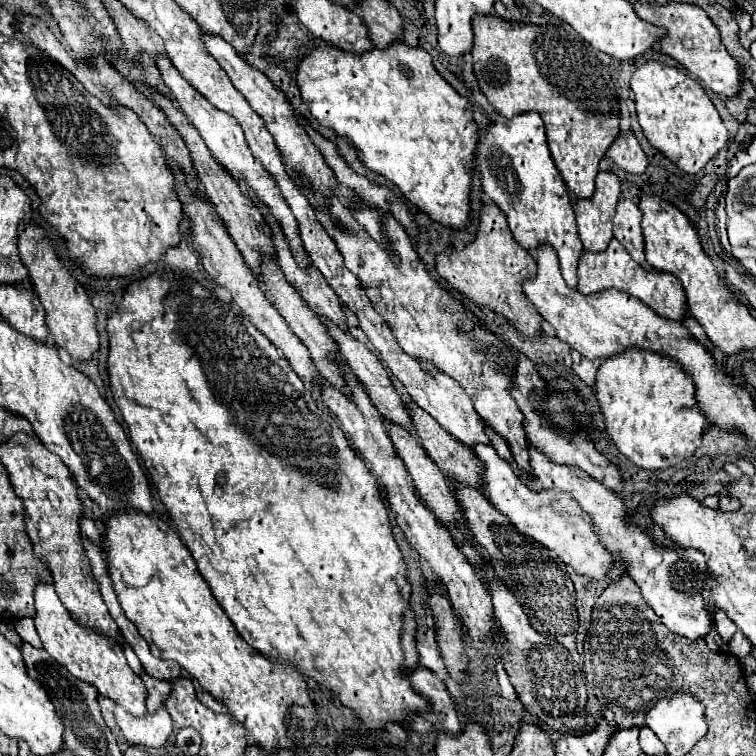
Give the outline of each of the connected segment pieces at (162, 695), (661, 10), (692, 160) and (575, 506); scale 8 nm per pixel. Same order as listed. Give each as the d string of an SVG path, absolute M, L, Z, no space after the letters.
M143 673L141 679L143 679L143 683L145 683L147 691L149 691L149 697L147 697L147 709L149 709L149 713L155 713L159 707L165 705L167 697L171 695L171 683L153 679L153 677L149 677L147 673Z
M667 3L663 7L651 5L633 5L635 13L651 25L665 27L667 35L661 39L661 51L679 61L687 71L695 73L703 85L707 85L719 97L733 97L741 91L741 69L739 63L729 55L725 45L721 43L719 29L715 29L713 21L703 13L703 9L685 3Z
M647 61L633 73L631 89L635 93L637 119L649 145L675 163L683 173L697 175L709 159L727 145L727 129L715 105L705 89L683 69Z
M475 445L475 453L483 463L483 481L487 499L491 505L511 519L511 523L525 535L535 537L535 541L543 543L549 551L553 551L565 565L573 567L577 573L589 577L589 579L605 579L607 571L615 567L613 555L601 545L599 535L593 529L591 517L579 507L579 503L573 497L567 497L567 493L559 491L531 491L519 475L513 471L513 467L497 455L493 445Z

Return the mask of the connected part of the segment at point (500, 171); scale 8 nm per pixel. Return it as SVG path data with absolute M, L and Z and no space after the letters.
M525 113L507 121L497 115L497 119L481 131L475 169L481 173L485 195L507 215L509 229L517 243L527 251L539 245L551 245L557 251L565 283L577 287L577 265L583 255L583 245L577 235L571 197L567 197L567 187L547 147L541 117L537 113Z

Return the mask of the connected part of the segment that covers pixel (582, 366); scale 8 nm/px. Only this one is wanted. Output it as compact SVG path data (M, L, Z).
M571 351L571 359L573 359L573 373L585 383L585 385L593 385L595 383L595 373L601 365L601 361L589 361L587 357L583 357L579 351Z

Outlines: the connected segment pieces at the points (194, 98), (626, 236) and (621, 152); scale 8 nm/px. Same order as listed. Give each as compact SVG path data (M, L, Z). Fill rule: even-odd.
M167 55L157 59L157 67L159 67L159 71L161 71L161 77L163 77L165 85L171 89L171 93L173 93L179 109L185 113L185 117L189 119L189 123L199 131L199 135L203 137L203 141L205 141L205 145L209 147L211 155L215 157L215 161L219 161L219 165L237 181L237 185L241 185L241 191L251 193L253 197L257 197L257 199L255 199L257 205L267 207L269 215L271 215L271 217L277 221L277 225L281 227L283 237L287 239L289 249L291 249L291 253L293 253L299 269L307 269L307 267L311 265L311 261L309 261L309 257L307 257L307 253L305 253L305 249L303 249L301 237L299 237L299 223L295 221L295 217L293 217L287 201L285 201L283 195L279 193L277 181L271 177L271 173L267 173L267 169L261 165L261 161L257 161L257 159L253 157L253 153L251 153L251 149L247 147L247 141L245 141L245 137L243 137L243 129L239 129L235 117L231 117L231 115L227 115L227 113L215 109L213 105L209 105L209 101L205 101L205 97L201 97L199 91L195 91L195 89L181 77L181 73L171 65L171 61L169 61Z
M629 199L619 201L617 213L613 217L613 235L619 243L623 243L627 253L637 263L645 261L645 253L643 253L645 243L643 243L643 233L641 233L641 211L639 211L637 203L633 203Z
M633 133L619 135L617 141L609 147L607 157L625 173L641 175L647 169L647 157Z

